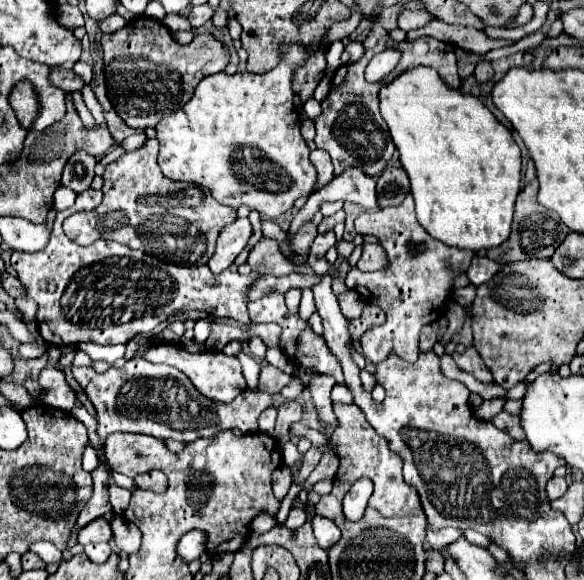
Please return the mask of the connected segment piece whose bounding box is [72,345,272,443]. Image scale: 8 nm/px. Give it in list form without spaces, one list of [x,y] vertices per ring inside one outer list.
[[[142,345],[132,359],[118,367],[112,365],[104,373],[96,373],[92,367],[72,367],[74,379],[80,383],[96,407],[98,435],[102,439],[106,439],[110,433],[123,431],[190,443],[198,437],[214,437],[226,429],[238,429],[244,435],[258,431],[260,413],[272,407],[270,393],[244,391],[232,403],[212,401],[202,393],[198,395],[198,389],[182,371],[168,365],[154,365],[144,361],[142,353],[146,349],[148,345]]]

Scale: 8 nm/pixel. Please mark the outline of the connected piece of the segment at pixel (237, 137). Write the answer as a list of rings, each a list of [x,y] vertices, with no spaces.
[[[290,43],[282,47],[280,63],[264,75],[242,71],[236,75],[218,73],[204,77],[198,83],[192,99],[170,117],[158,121],[158,125],[154,127],[156,139],[160,143],[158,165],[162,173],[172,181],[192,181],[200,187],[208,187],[212,191],[212,197],[222,205],[234,209],[238,209],[240,205],[248,205],[260,215],[272,219],[288,211],[298,197],[310,197],[314,191],[316,169],[308,159],[310,151],[300,133],[300,117],[294,109],[292,91],[294,71],[304,65],[308,57],[310,51],[304,45]]]

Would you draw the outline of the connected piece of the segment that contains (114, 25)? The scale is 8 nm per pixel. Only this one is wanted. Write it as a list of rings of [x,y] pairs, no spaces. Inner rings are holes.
[[[114,15],[114,17],[108,17],[106,21],[100,21],[100,29],[102,33],[114,33],[122,29],[127,24],[127,21],[120,17],[120,15]]]

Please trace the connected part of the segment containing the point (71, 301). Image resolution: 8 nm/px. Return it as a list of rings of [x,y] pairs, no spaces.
[[[86,189],[70,209],[58,211],[50,241],[42,251],[12,253],[12,267],[26,295],[38,303],[38,331],[48,345],[64,347],[80,341],[98,345],[128,343],[138,333],[154,333],[166,317],[180,311],[206,311],[218,319],[230,317],[246,327],[250,325],[244,295],[246,285],[250,285],[254,277],[260,277],[258,271],[240,275],[226,269],[214,275],[208,265],[178,267],[120,243],[102,241],[86,247],[72,243],[62,231],[64,219],[76,211],[92,211],[100,201],[100,191]]]

